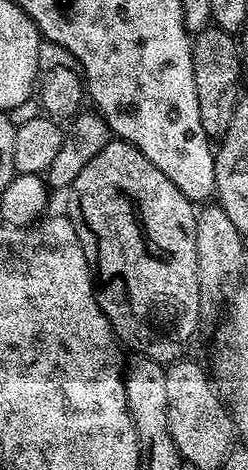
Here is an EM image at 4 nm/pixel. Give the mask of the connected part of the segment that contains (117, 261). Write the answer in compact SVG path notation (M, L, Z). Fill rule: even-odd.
M111 139L76 175L68 190L70 210L68 216L84 247L84 259L92 271L98 305L110 321L114 336L127 350L153 361L173 363L183 356L186 344L200 322L202 304L198 290L196 267L195 202L188 198L145 157L135 145Z

